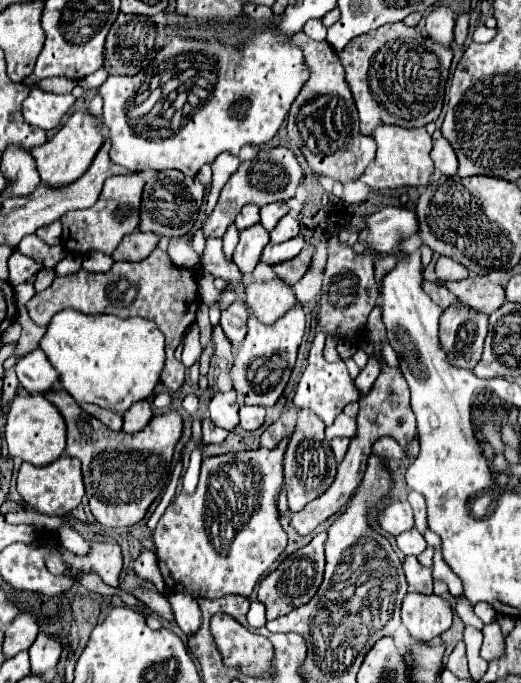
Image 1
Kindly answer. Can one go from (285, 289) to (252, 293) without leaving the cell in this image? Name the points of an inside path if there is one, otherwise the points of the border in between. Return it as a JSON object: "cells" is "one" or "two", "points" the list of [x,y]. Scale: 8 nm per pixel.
{"cells":"one","points":[[269,291]]}

